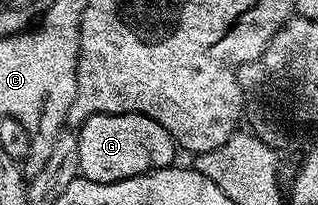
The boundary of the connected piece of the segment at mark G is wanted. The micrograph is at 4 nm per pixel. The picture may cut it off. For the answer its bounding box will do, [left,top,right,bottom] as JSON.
[76,114,178,184]

